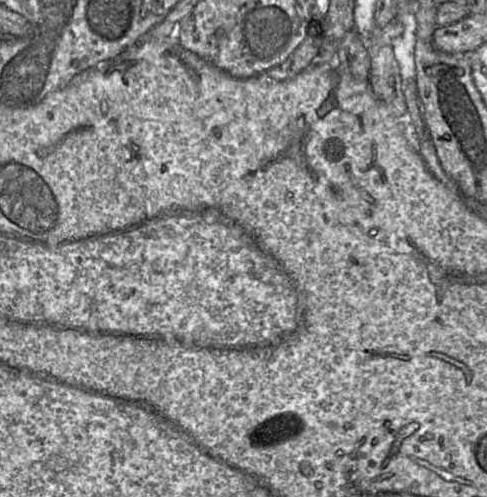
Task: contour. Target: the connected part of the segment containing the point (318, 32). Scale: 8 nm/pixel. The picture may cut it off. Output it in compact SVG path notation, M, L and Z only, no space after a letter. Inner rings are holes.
M310 22L304 41L283 63L268 69L265 74L276 81L285 81L297 76L315 60L323 36L323 23Z

